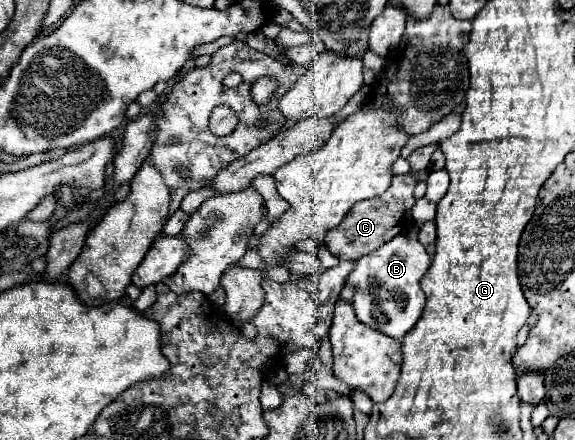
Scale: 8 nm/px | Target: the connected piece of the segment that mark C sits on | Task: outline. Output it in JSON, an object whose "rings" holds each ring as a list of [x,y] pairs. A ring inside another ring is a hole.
{"rings":[[[411,174],[393,176],[391,186],[379,198],[357,202],[345,214],[345,220],[337,228],[327,232],[327,236],[325,236],[327,250],[333,256],[337,256],[339,260],[353,260],[355,262],[361,256],[365,256],[365,254],[373,252],[375,248],[379,248],[381,244],[389,242],[397,234],[407,232],[411,228],[411,208],[415,204],[415,198],[413,198],[415,182],[417,182],[415,176],[411,176]]]}

